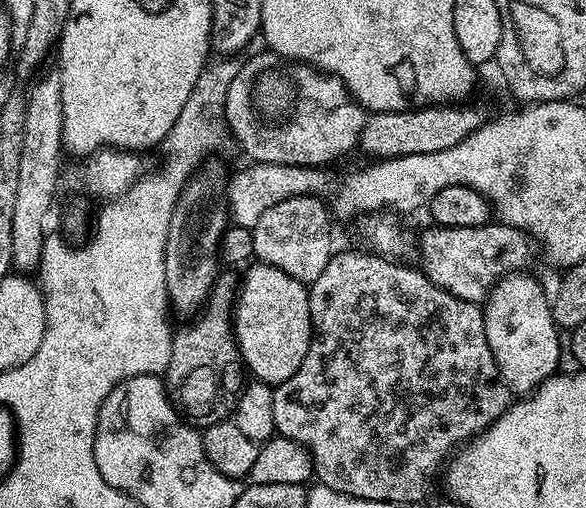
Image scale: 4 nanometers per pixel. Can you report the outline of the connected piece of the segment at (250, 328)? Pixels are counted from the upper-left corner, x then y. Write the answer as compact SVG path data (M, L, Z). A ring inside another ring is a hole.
M256 261L254 265L249 267L247 275L244 273L241 278L241 289L233 310L233 333L235 343L239 345L239 355L242 356L244 367L249 371L250 377L267 382L274 388L289 380L289 376L293 376L293 372L301 368L301 360L305 360L305 352L309 352L313 327L309 312L308 287L269 264Z

